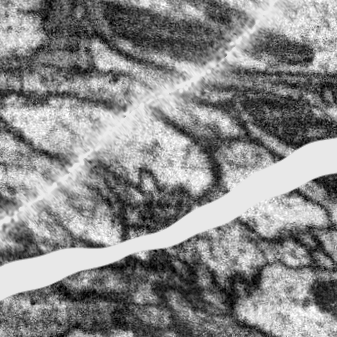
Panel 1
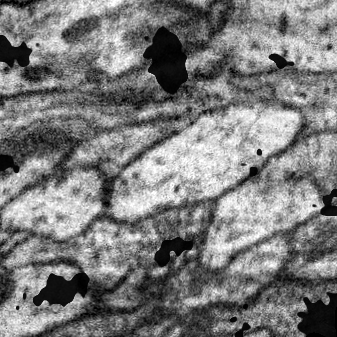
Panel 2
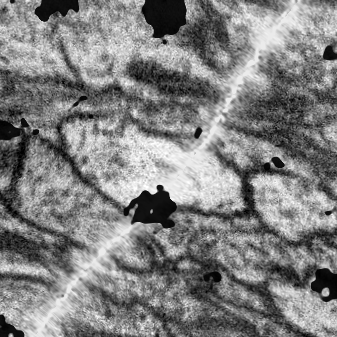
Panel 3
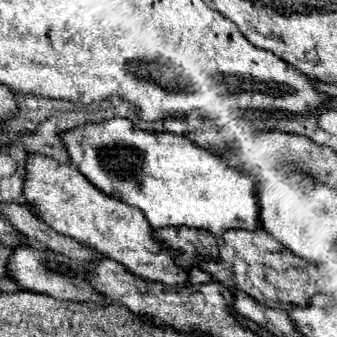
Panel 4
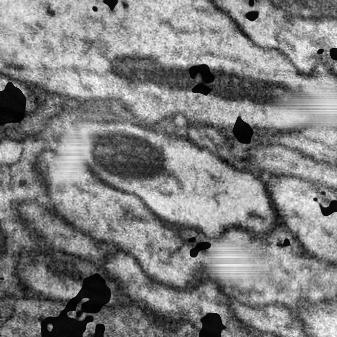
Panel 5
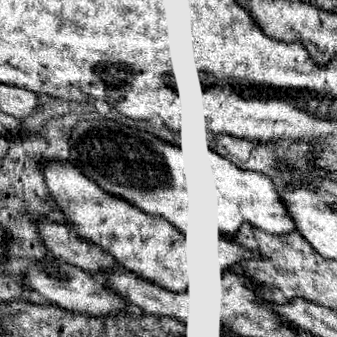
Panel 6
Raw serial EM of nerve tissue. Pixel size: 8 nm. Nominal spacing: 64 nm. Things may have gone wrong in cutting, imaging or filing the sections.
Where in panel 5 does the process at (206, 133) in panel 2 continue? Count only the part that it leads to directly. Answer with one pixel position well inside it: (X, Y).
(180, 184)

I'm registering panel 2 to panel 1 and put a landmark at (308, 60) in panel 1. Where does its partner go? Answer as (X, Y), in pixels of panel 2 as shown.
(24, 80)

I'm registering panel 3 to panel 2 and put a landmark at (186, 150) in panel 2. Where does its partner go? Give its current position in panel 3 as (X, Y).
(149, 156)

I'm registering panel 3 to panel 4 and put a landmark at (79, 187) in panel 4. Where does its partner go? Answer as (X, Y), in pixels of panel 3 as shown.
(72, 182)

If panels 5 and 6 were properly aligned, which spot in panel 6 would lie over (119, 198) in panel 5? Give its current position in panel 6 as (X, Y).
(108, 203)

